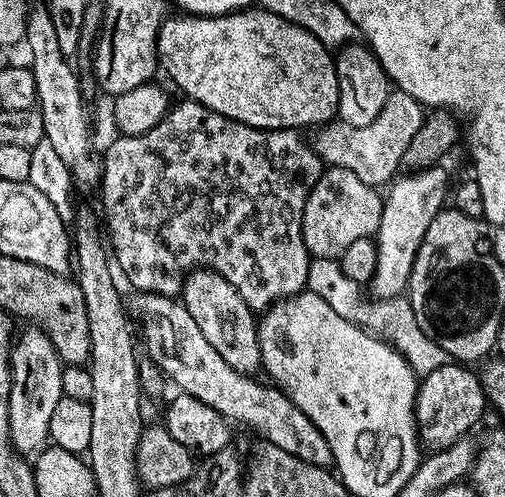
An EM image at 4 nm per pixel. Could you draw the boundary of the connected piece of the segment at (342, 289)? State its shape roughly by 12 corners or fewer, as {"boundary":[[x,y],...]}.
{"boundary":[[312,258],[306,288],[381,336],[418,378],[451,361],[410,298],[366,301],[338,260]]}

